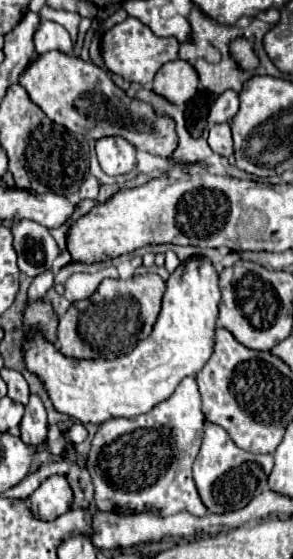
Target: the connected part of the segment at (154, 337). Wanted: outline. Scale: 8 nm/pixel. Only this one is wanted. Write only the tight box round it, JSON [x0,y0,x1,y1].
[25,257,219,425]

